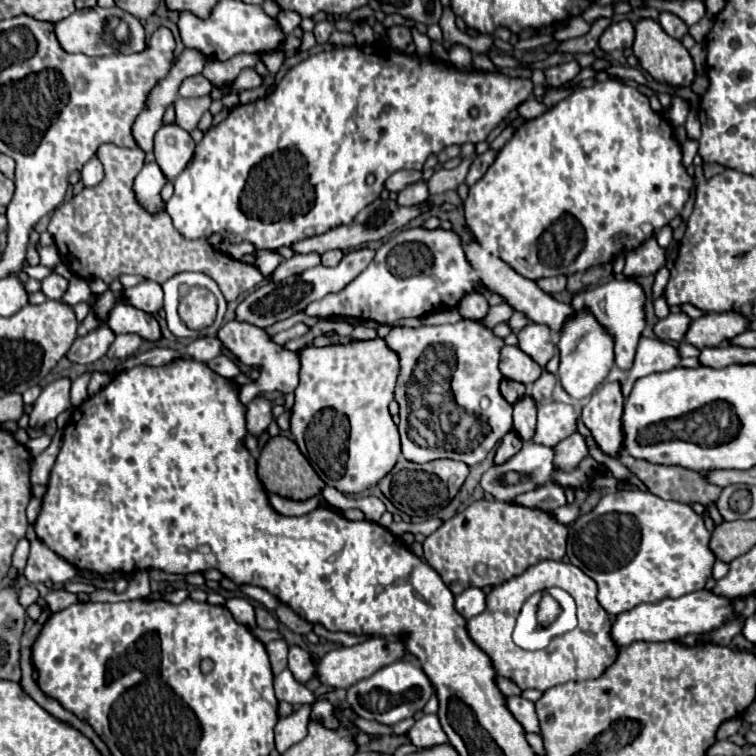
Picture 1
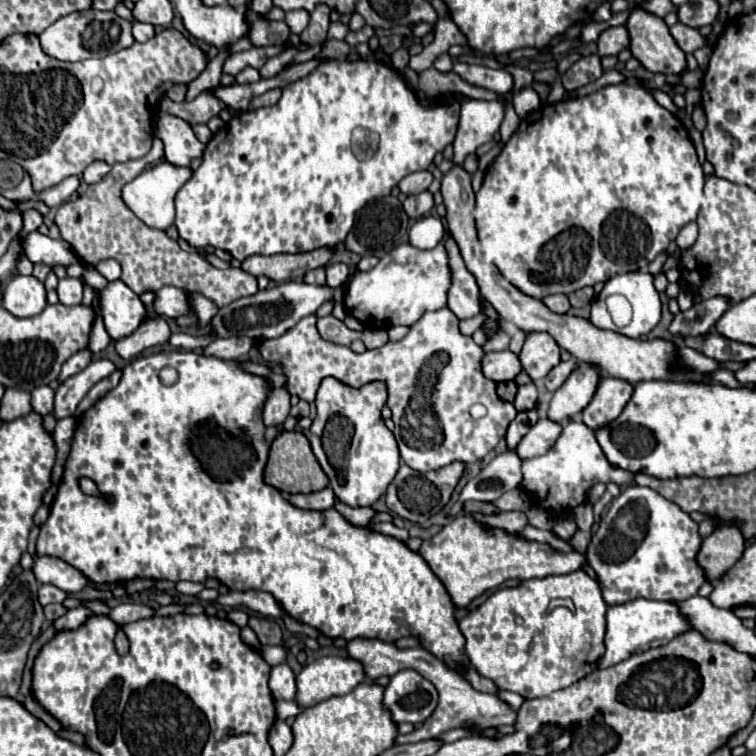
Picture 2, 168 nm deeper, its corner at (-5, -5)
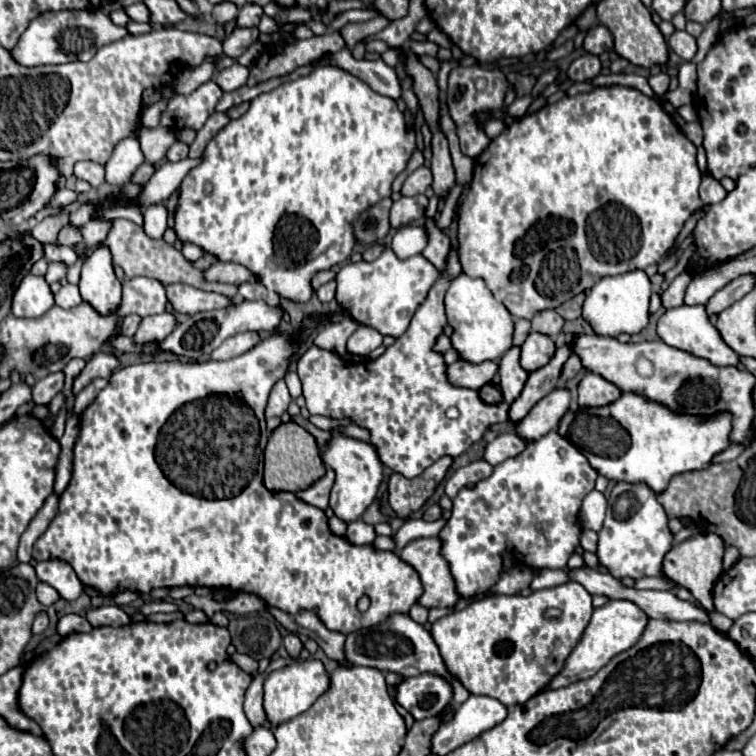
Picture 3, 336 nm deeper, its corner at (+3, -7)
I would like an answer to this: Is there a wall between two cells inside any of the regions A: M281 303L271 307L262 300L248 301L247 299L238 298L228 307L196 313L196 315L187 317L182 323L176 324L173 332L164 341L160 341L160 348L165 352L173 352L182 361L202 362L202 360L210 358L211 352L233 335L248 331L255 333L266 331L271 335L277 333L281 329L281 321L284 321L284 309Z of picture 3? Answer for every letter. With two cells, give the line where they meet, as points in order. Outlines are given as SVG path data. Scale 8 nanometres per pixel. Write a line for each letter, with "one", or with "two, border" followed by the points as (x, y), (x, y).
A: one

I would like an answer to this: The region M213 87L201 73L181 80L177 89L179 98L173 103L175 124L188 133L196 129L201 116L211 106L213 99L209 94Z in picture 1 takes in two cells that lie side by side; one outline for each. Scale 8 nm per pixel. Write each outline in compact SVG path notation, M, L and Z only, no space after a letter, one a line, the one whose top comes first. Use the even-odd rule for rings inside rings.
M200 73L181 80L177 91L179 97L199 97L209 95L213 91L213 87L213 84Z
M209 95L177 98L173 103L175 124L188 133L196 129L201 116L209 110L212 101Z

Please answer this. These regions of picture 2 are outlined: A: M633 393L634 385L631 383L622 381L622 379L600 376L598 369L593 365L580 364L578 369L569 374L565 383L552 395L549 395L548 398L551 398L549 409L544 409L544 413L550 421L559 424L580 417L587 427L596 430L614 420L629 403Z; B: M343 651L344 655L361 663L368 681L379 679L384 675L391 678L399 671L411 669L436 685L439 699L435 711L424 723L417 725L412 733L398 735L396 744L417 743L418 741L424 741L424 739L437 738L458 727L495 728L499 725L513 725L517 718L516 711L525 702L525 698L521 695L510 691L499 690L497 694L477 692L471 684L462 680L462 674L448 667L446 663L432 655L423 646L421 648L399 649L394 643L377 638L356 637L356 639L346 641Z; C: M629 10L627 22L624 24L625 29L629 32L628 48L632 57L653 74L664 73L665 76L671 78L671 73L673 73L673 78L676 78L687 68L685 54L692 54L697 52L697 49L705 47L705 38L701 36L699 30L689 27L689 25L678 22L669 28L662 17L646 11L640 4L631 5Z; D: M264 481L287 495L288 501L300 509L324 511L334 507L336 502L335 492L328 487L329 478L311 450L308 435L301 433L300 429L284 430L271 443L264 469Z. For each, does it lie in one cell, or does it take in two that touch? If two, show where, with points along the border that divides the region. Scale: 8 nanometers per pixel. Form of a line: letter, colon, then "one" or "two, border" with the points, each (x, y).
A: two, border (600, 376), (592, 397), (580, 411), (579, 416)
B: two, border (496, 694), (499, 699), (515, 711)
C: two, border (670, 28), (669, 31), (672, 39), (685, 53)
D: two, border (327, 487), (325, 486), (312, 492), (297, 492), (287, 495)

